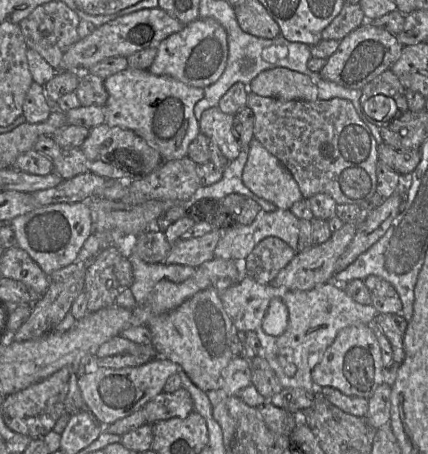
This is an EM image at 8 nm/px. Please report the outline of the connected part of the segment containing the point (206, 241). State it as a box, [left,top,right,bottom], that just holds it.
[164,228,221,268]

